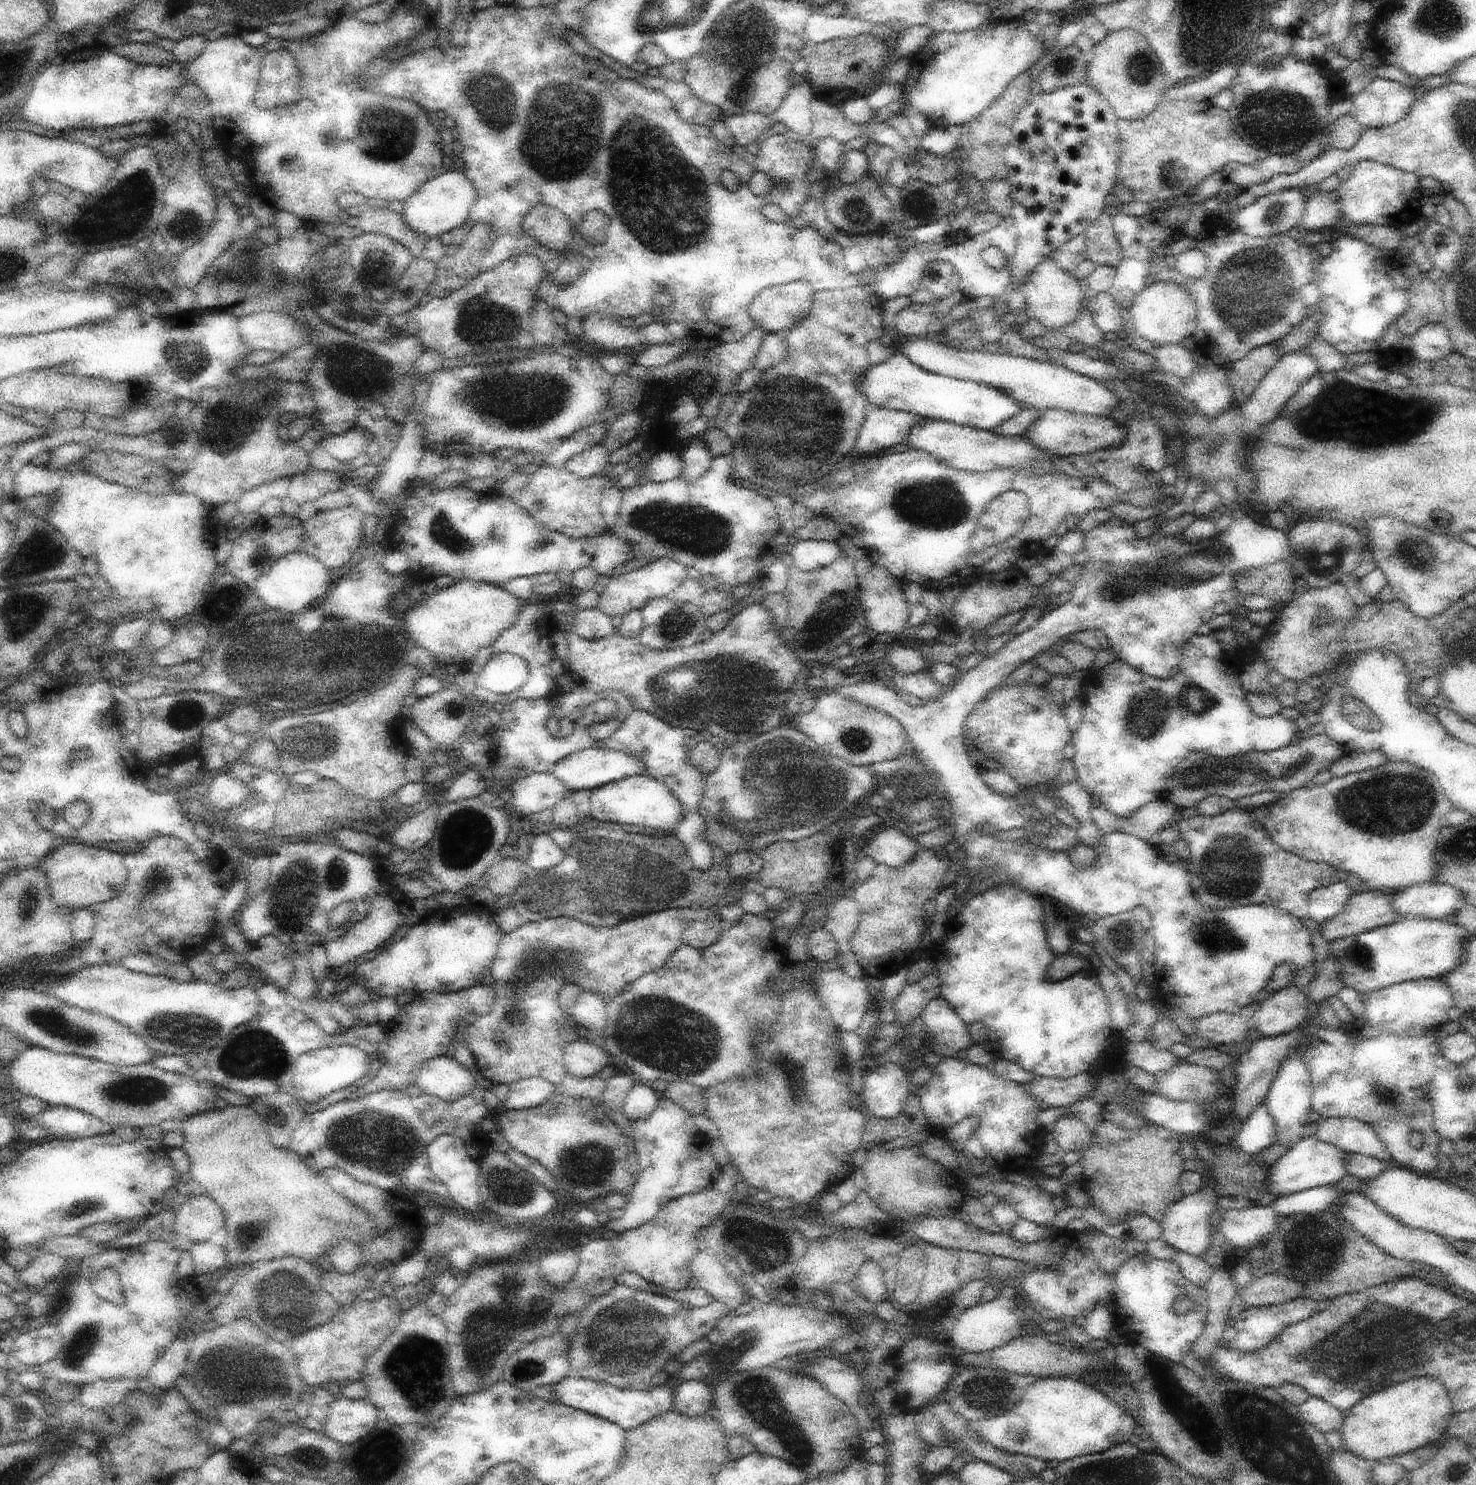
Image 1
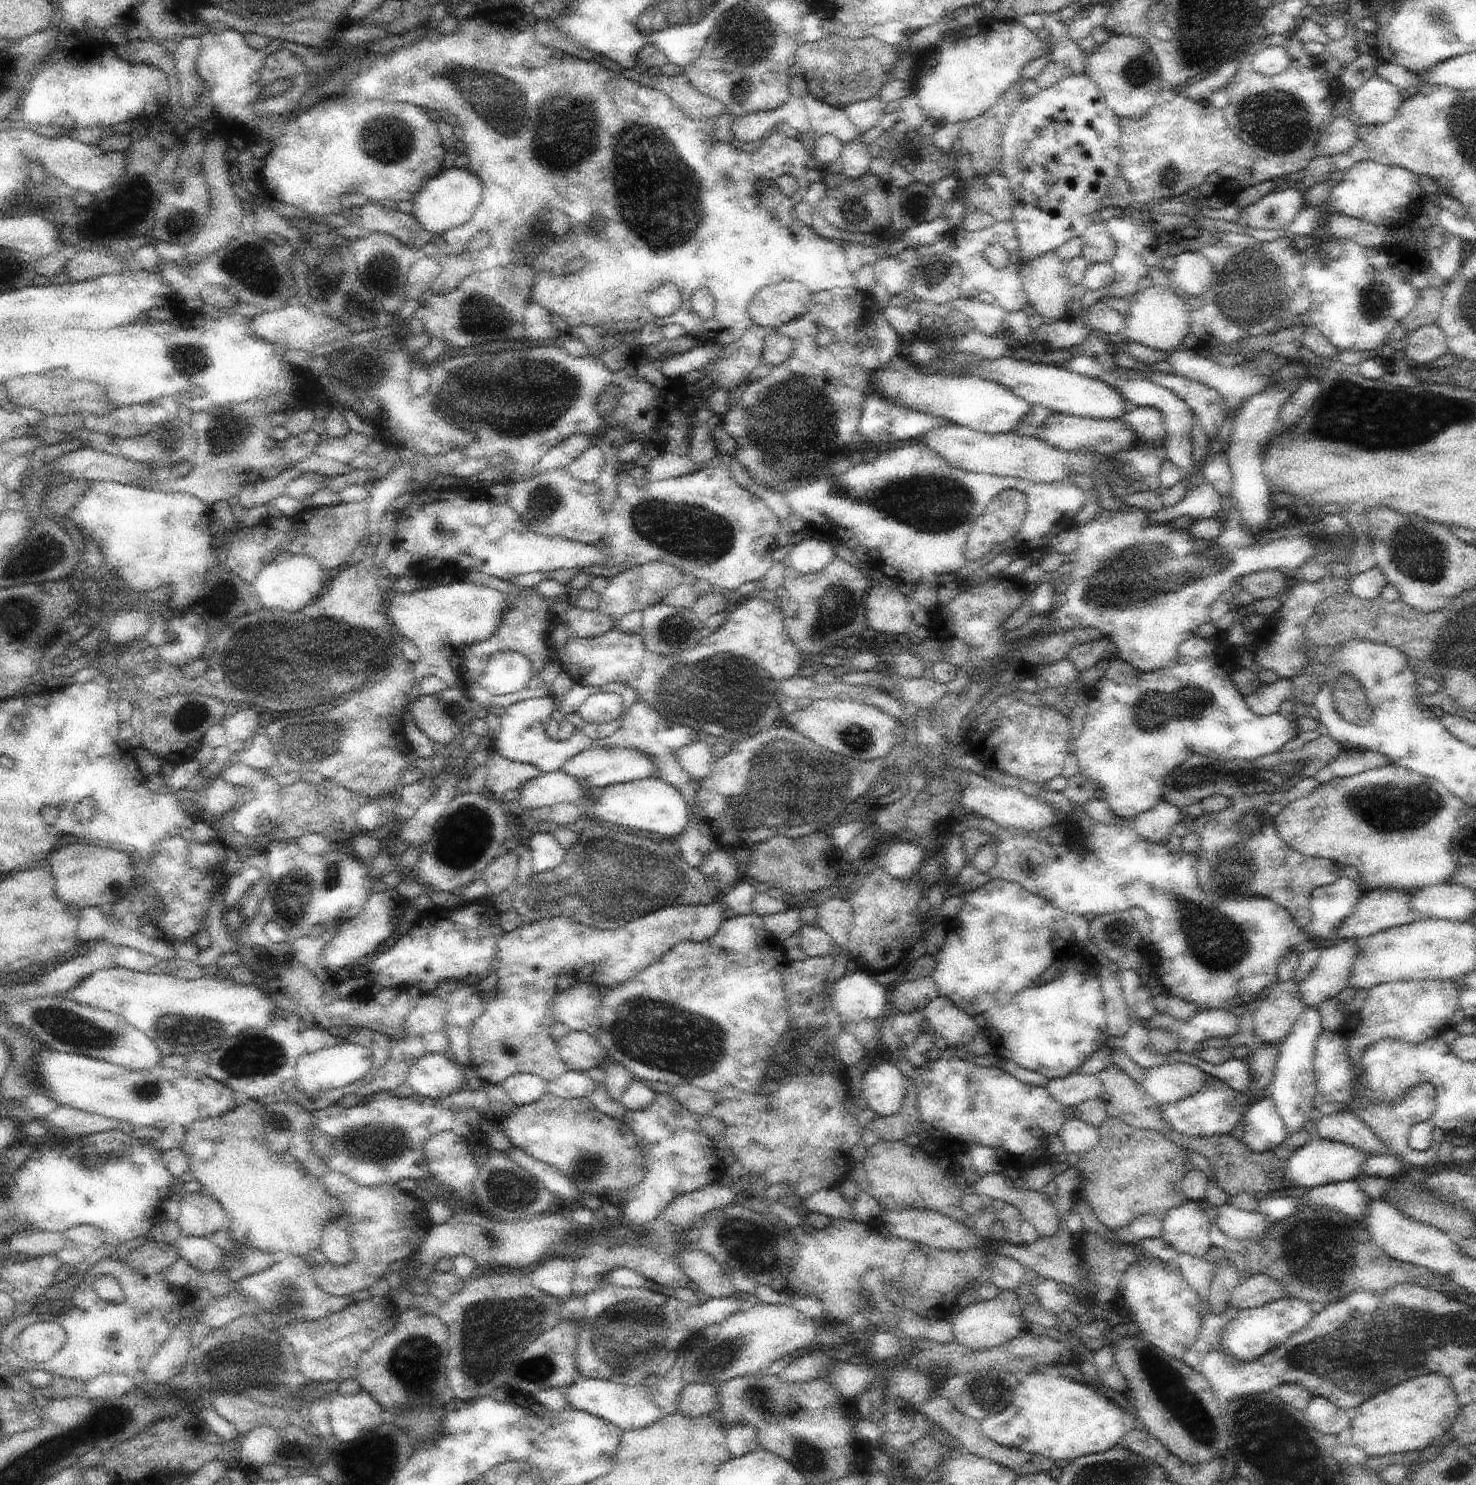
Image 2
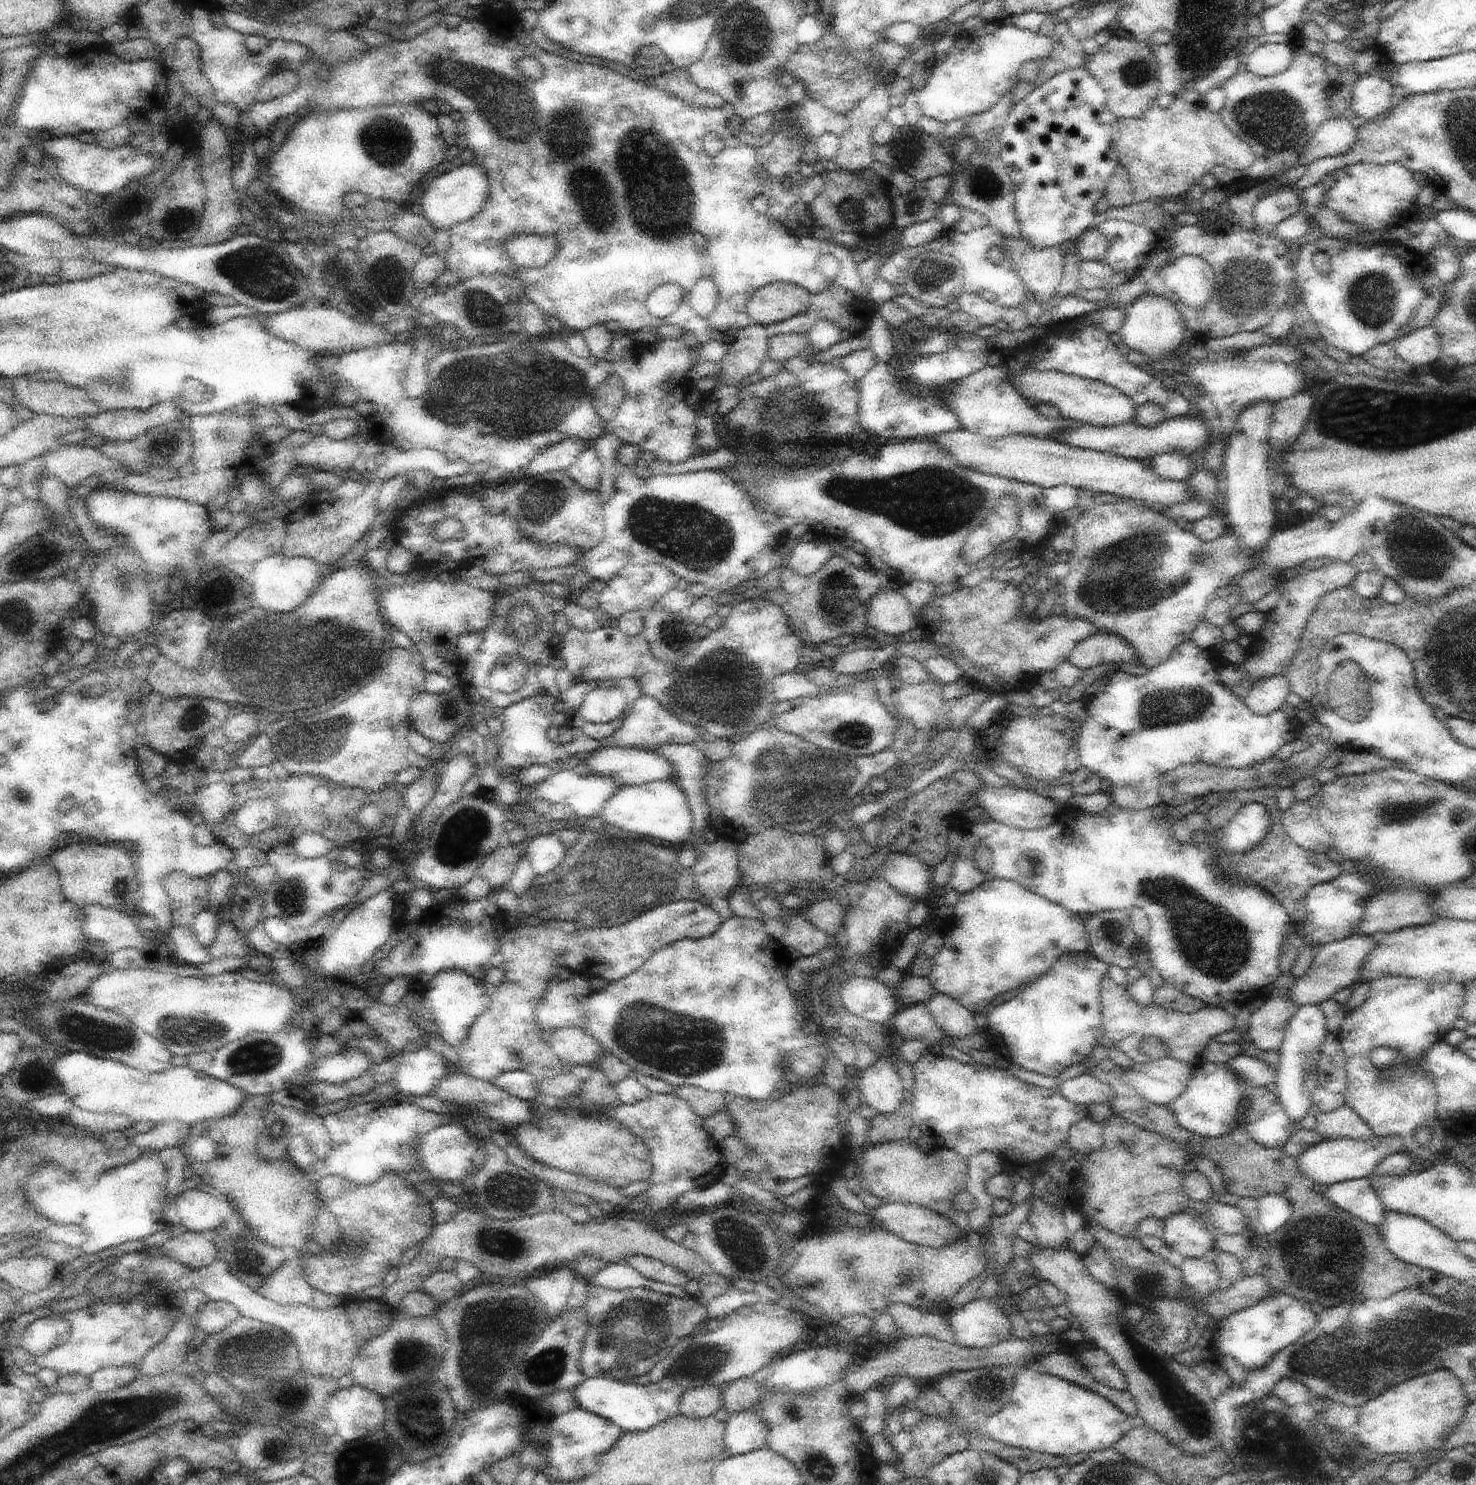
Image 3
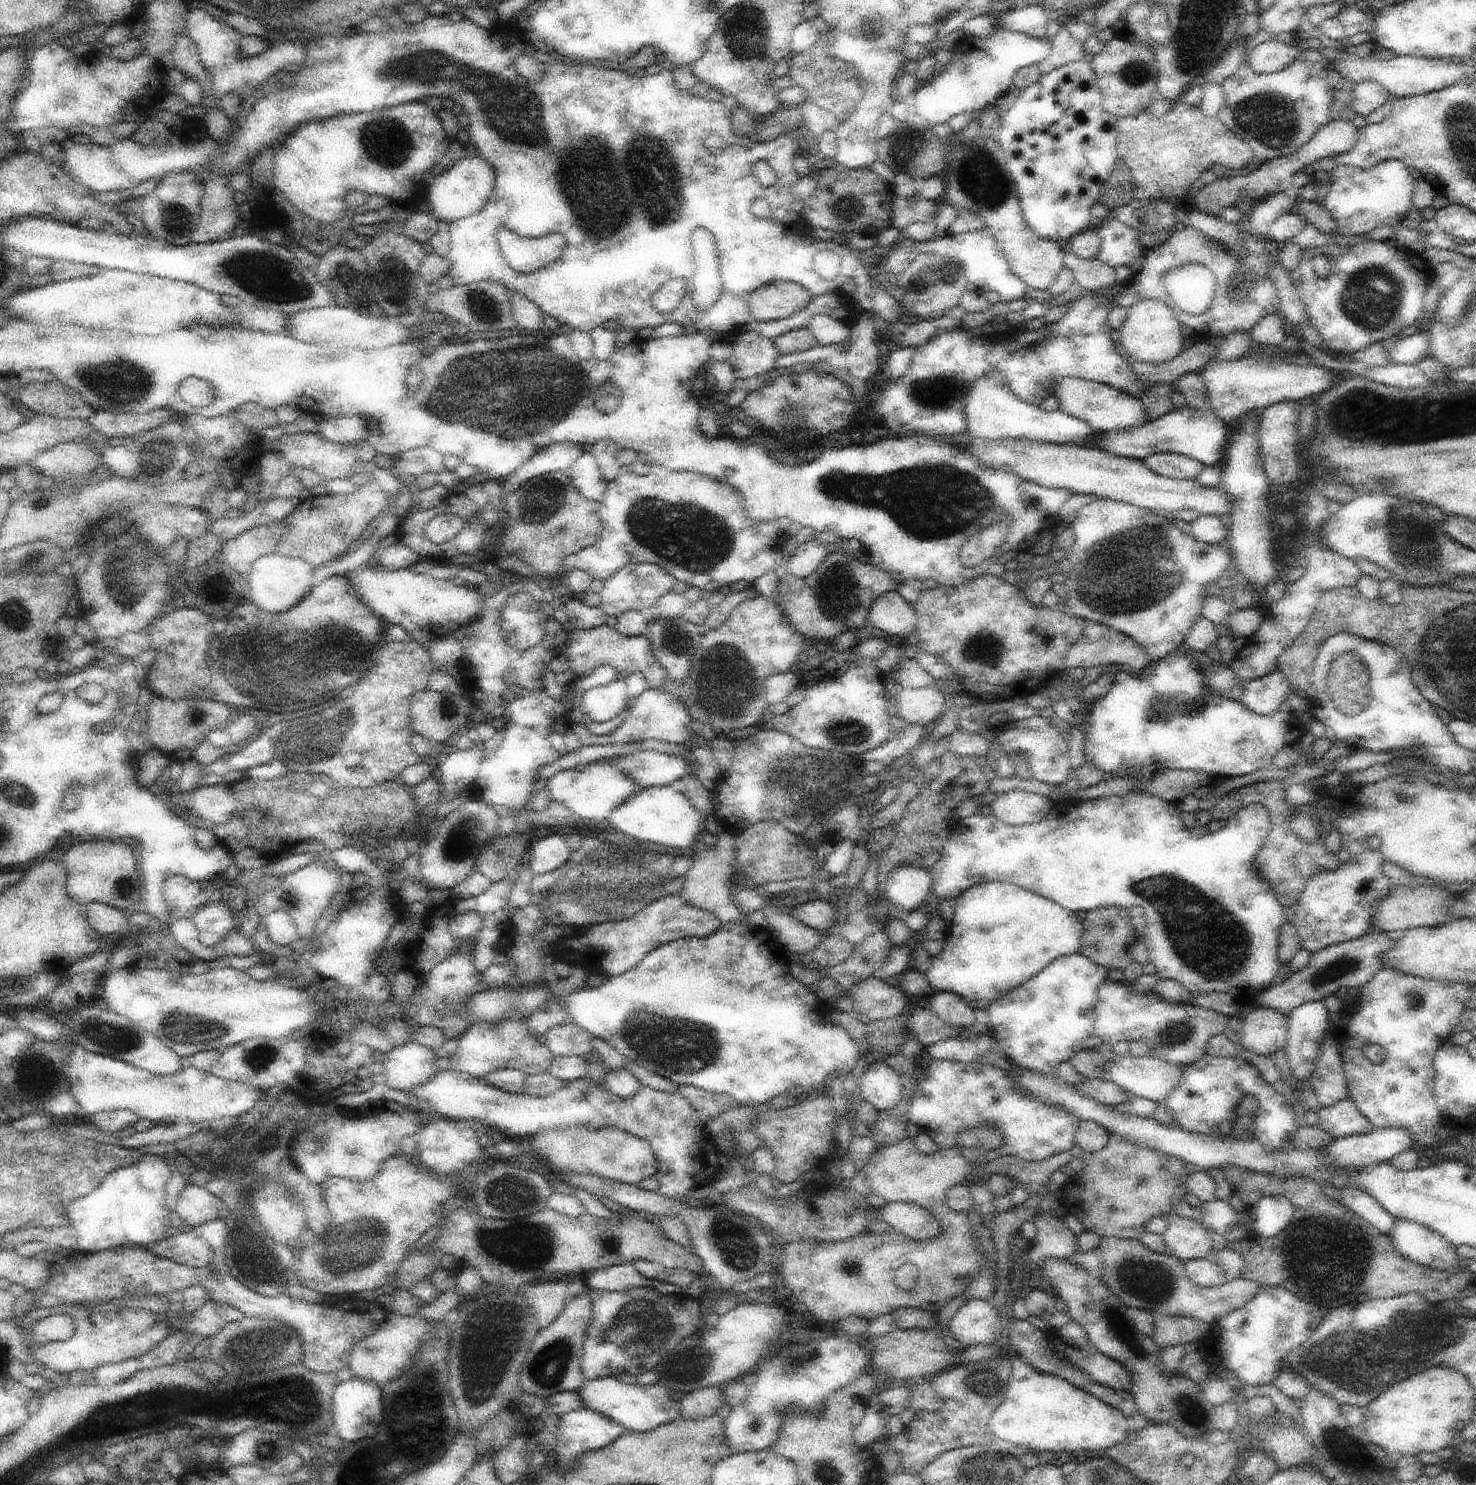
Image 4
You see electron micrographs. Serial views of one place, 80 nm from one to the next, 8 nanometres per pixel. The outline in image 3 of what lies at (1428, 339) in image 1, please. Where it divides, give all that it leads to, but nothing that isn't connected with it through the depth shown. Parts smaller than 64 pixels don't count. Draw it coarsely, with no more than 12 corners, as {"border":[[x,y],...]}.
{"border":[[1434,324],[1405,335],[1394,350],[1415,367],[1443,356]]}

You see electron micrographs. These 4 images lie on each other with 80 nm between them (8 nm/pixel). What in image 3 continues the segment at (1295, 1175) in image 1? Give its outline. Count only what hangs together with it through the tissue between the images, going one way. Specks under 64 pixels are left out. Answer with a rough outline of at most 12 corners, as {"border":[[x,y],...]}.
{"border":[[1400,1137],[1322,1139],[1296,1160],[1314,1184],[1370,1178]]}

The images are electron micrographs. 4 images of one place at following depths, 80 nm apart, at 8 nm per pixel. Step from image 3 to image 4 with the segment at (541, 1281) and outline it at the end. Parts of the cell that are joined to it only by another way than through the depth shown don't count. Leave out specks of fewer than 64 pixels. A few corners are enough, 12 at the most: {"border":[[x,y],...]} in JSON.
{"border":[[570,1276],[524,1289],[541,1330],[568,1304]]}

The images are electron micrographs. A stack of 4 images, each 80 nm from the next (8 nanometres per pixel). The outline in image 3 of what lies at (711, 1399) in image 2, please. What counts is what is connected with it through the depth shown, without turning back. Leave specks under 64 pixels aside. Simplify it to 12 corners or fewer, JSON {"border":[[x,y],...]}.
{"border":[[704,1385],[683,1391],[679,1412],[693,1419],[715,1416],[722,1389]]}

